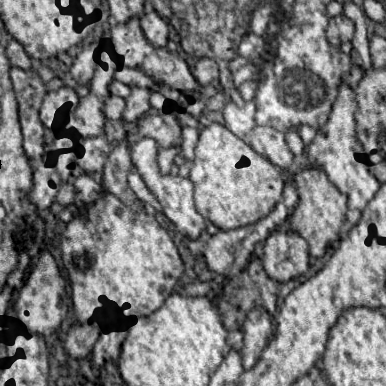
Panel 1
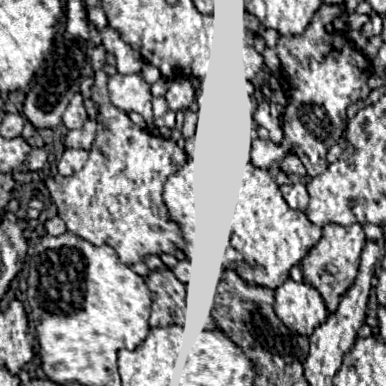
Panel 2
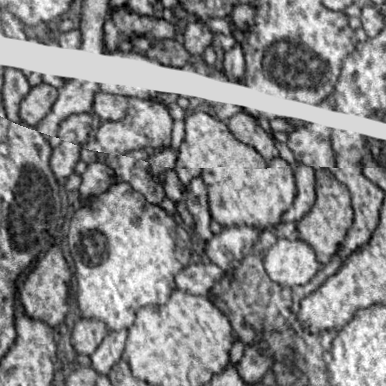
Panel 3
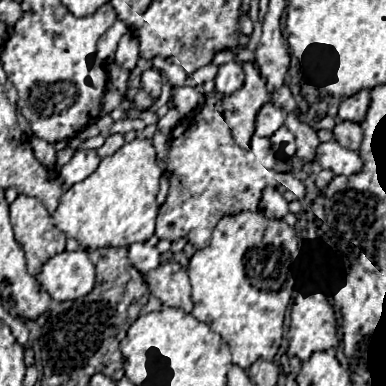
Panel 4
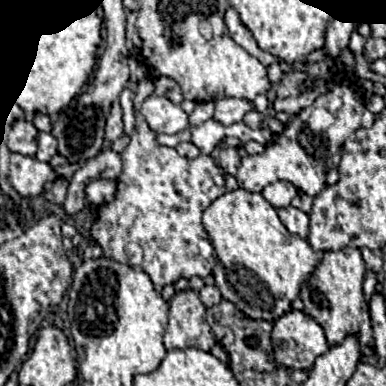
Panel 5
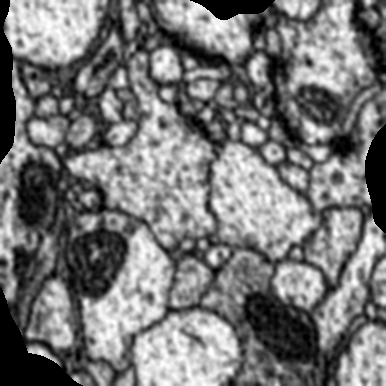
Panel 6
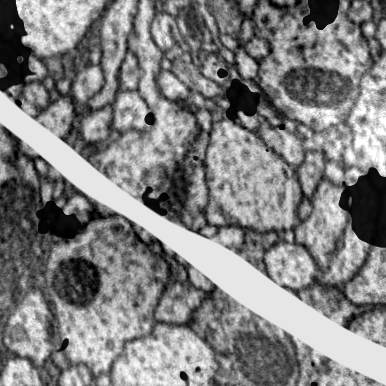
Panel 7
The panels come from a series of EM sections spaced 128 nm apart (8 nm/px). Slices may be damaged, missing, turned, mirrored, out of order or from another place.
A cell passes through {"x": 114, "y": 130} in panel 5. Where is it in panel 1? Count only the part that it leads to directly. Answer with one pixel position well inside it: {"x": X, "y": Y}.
{"x": 92, "y": 156}

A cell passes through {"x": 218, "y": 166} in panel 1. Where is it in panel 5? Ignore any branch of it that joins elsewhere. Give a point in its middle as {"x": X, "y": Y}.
{"x": 265, "y": 266}

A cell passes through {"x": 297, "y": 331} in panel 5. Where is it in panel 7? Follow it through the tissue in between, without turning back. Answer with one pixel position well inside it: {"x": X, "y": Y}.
{"x": 291, "y": 266}

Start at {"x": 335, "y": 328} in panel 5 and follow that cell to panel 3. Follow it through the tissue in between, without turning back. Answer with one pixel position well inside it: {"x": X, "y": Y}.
{"x": 324, "y": 228}

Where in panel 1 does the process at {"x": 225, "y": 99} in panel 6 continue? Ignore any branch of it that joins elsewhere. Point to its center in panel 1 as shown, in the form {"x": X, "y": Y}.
{"x": 207, "y": 70}

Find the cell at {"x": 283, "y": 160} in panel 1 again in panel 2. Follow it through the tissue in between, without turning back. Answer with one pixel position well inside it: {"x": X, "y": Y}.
{"x": 297, "y": 197}

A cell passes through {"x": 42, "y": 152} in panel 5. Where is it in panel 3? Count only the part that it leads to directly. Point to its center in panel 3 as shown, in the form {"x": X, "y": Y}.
{"x": 16, "y": 87}

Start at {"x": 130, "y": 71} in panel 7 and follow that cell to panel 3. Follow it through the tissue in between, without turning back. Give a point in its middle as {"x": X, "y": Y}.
{"x": 121, "y": 24}

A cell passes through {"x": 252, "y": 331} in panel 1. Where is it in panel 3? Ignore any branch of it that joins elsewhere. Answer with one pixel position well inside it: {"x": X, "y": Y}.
{"x": 253, "y": 366}

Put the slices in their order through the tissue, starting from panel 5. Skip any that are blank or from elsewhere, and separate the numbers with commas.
5, 2, 6, 4, 7, 3, 1

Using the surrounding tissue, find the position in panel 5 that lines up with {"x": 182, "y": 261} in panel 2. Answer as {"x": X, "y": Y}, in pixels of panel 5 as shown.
{"x": 210, "y": 280}

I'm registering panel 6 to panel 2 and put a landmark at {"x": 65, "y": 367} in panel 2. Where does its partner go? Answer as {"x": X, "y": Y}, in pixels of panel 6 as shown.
{"x": 100, "y": 354}

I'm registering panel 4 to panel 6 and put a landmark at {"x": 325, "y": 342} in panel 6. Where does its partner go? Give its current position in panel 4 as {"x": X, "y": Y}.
{"x": 36, "y": 341}

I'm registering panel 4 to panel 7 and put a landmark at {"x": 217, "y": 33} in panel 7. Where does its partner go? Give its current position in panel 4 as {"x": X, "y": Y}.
{"x": 150, "y": 38}

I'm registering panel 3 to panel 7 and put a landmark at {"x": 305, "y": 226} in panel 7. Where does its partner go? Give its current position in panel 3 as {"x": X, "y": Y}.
{"x": 307, "y": 232}

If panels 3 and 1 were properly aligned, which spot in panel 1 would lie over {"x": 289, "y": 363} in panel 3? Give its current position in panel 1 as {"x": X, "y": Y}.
{"x": 284, "y": 372}

